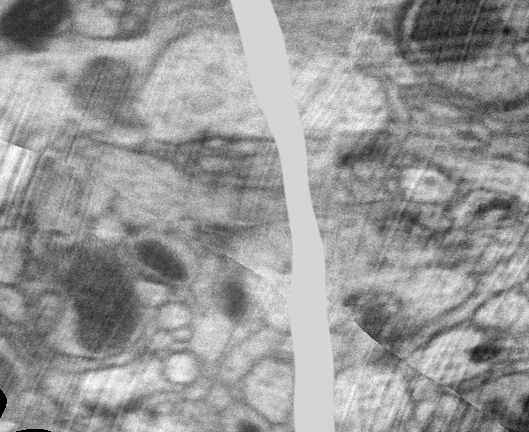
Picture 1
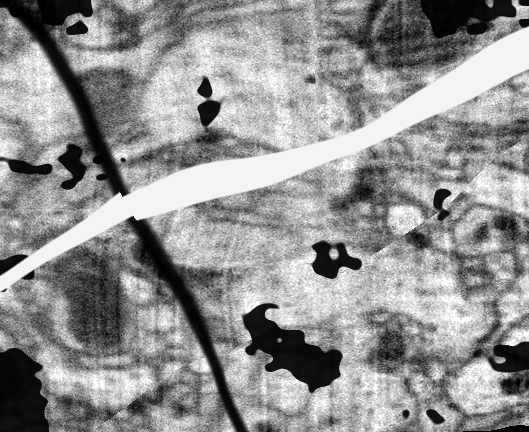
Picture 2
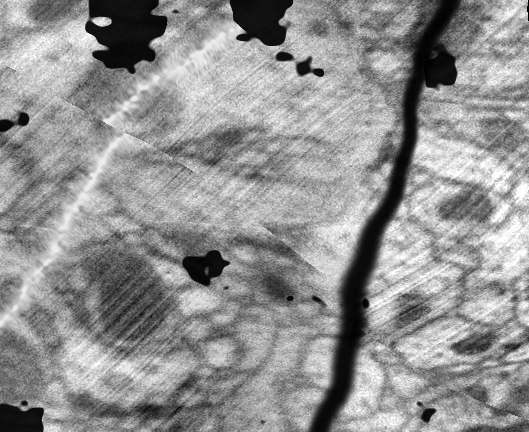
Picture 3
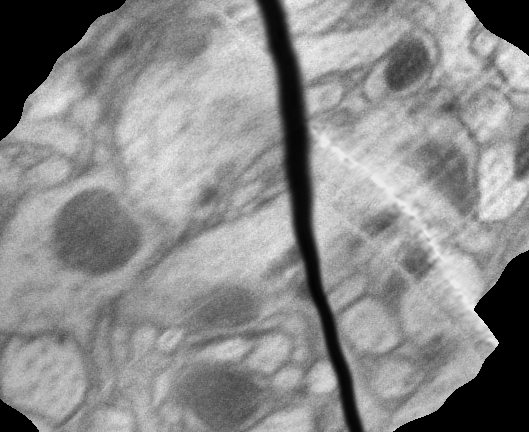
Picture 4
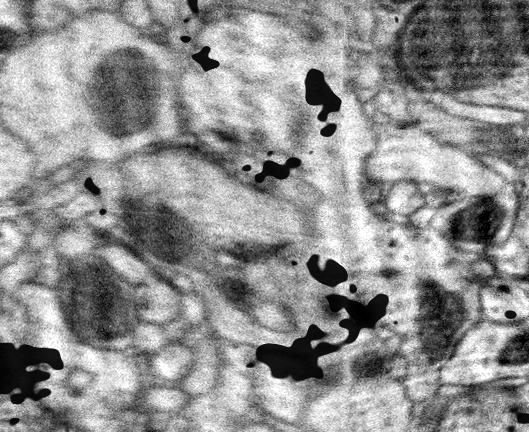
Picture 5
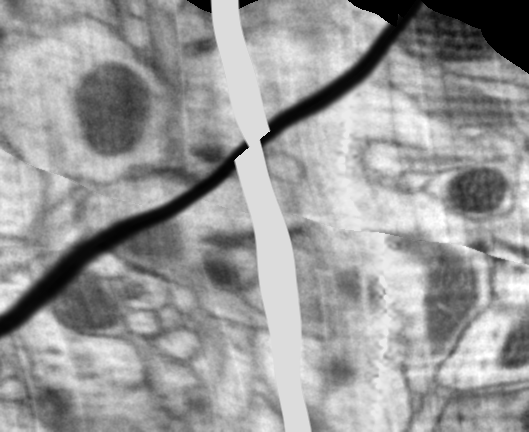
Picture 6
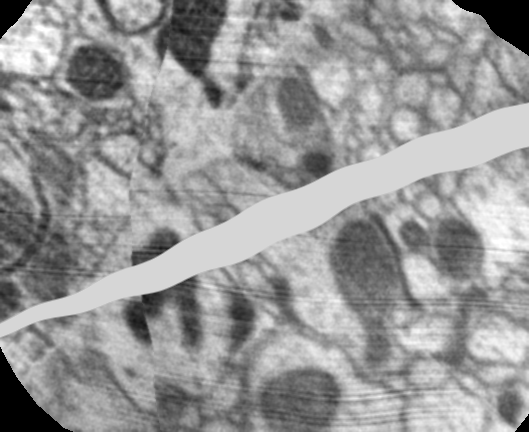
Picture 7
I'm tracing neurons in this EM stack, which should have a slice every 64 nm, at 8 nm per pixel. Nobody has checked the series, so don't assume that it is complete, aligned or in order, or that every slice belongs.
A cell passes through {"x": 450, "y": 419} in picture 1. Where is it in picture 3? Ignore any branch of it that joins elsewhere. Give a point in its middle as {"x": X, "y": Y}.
{"x": 406, "y": 383}

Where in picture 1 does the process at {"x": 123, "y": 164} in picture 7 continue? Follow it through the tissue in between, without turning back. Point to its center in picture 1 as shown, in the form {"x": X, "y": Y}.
{"x": 426, "y": 183}

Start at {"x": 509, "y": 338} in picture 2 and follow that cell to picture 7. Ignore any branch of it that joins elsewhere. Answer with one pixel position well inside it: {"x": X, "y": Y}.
{"x": 133, "y": 5}

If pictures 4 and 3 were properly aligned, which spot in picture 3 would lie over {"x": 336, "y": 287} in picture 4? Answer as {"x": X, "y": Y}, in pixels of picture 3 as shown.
{"x": 335, "y": 316}

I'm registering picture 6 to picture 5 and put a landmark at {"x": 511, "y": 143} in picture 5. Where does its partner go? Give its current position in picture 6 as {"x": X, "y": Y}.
{"x": 505, "y": 117}

